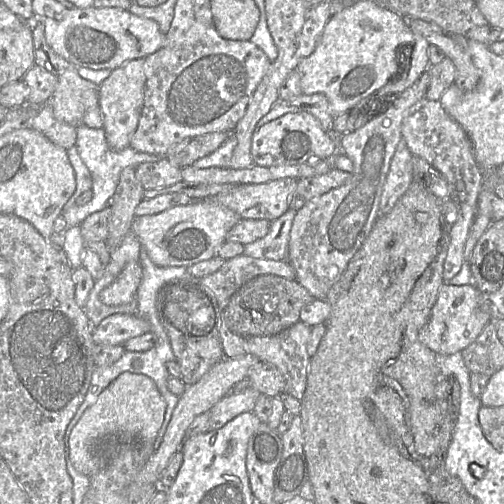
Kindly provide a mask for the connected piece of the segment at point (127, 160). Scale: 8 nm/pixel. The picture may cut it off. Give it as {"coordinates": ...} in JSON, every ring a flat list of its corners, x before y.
{"coordinates":[[82,124,77,128,77,141,75,146,82,161,90,171,92,177,93,197,84,206,74,205,69,208,66,208,66,206,64,207,62,214,66,219,66,227,61,233,55,234,58,239,63,239,66,231,75,226,80,226,91,214,100,212,110,205,119,183,120,175,125,168,133,167,136,169,142,163,157,162,162,159,162,157,157,155,137,152,131,147,122,151,113,151,107,143,103,128,92,129,85,124]]}

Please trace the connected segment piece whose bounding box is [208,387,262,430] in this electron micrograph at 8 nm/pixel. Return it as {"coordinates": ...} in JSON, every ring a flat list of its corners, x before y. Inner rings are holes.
{"coordinates":[[253,387,240,394,229,393,209,410,210,429,217,430,242,413,253,412,256,401,262,395]]}

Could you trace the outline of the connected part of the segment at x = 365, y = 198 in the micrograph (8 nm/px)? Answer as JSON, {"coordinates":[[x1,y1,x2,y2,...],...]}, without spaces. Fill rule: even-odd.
{"coordinates":[[425,71,405,91,398,95,391,95,395,98,383,99,381,109,366,124,353,132,344,133,340,139,340,151,346,154,353,163,351,180,311,199,297,211,290,230,287,261,294,268,298,283,315,299,326,300,329,290,340,279,349,261,372,230,378,218,380,197,390,163,398,142,402,139,401,124,403,117,412,105,425,97,429,82,429,73]]}

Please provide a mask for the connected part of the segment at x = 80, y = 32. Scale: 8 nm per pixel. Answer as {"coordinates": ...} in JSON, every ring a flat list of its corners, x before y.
{"coordinates":[[118,7,76,8,67,9,60,19,44,18,45,39,51,49,70,62,74,67,84,67,94,70,114,70,126,62,145,58,159,50,164,45,165,35,159,30,158,24,152,19,141,18]]}

